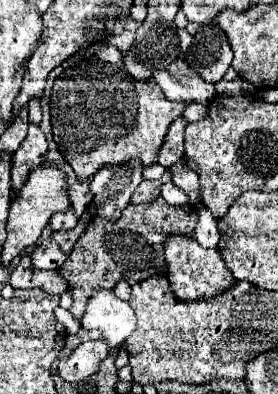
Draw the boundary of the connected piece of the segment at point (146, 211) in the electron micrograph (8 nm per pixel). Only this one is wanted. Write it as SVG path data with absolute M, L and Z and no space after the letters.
M163 198L145 204L129 204L119 220L107 220L95 216L85 232L75 242L73 252L67 256L65 264L57 268L57 272L67 282L67 292L73 296L73 306L69 312L81 320L83 306L87 296L95 288L113 288L121 278L129 284L145 280L153 274L165 274L163 266L163 240L173 232L181 232L191 236L195 230L197 214L193 206L171 206Z

